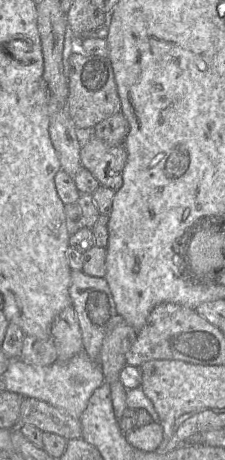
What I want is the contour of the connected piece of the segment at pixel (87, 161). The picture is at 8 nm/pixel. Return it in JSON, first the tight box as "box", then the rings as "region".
{"box":[76,128,127,192],"region":[[[76,128],[77,138],[81,144],[81,164],[92,173],[100,186],[116,192],[123,185],[127,151],[124,144],[112,145],[97,138],[93,130],[94,128]]]}

